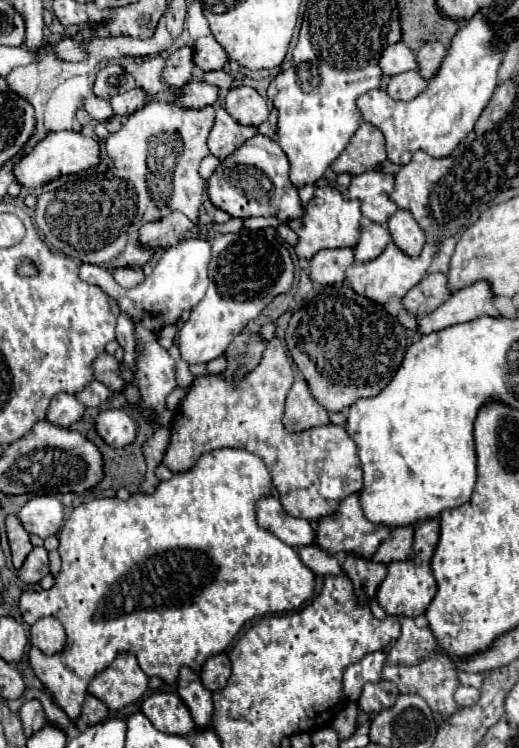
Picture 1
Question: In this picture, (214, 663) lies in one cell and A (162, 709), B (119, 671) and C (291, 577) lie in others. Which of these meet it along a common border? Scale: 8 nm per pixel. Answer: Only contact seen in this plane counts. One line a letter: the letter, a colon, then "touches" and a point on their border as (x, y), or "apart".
A: apart
B: apart
C: touches (211, 657)

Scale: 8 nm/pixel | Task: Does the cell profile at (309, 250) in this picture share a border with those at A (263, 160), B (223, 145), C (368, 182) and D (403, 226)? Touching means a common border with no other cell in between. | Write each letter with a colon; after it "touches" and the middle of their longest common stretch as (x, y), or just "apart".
A: touches (297, 217)
B: apart
C: touches (359, 203)
D: apart

